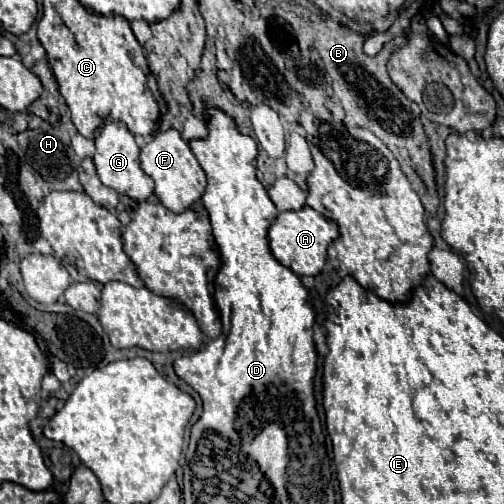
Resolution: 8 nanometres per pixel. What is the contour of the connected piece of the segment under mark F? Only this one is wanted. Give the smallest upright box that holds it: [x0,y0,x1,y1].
[141,129,207,213]

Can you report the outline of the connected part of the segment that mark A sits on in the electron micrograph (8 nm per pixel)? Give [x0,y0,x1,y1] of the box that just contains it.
[269,207,337,275]

